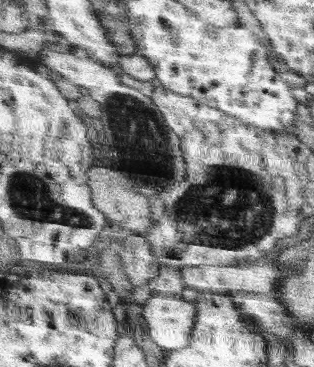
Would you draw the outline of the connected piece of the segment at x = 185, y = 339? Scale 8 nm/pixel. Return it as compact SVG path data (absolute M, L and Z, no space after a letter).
M153 294L143 307L150 325L150 336L161 347L173 351L191 345L198 315L196 303L187 301L182 294Z

